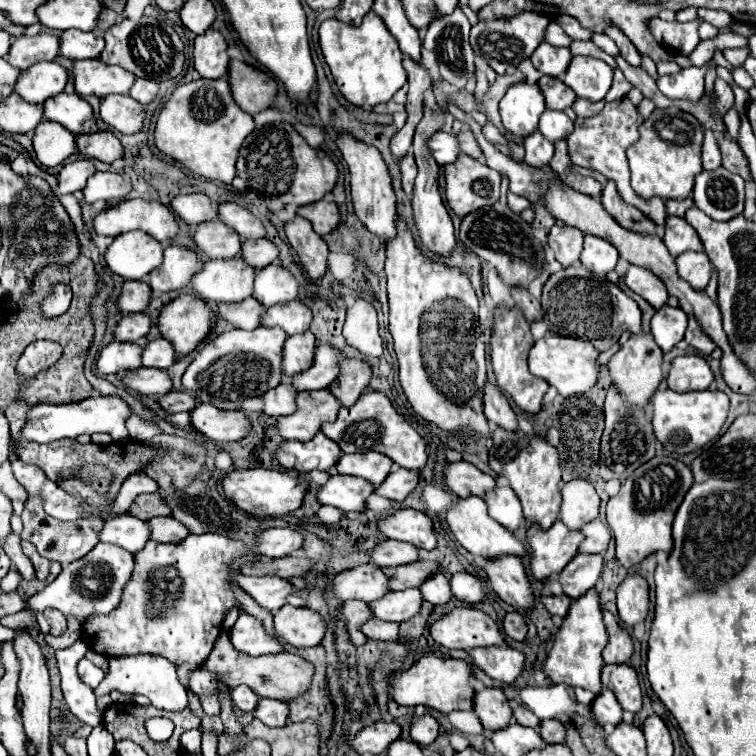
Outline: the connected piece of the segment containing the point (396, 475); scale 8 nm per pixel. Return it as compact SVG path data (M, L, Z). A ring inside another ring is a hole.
M398 469L394 473L390 473L384 483L376 489L378 495L388 497L392 501L402 503L418 485L420 481L420 473L418 471L410 471L410 469Z

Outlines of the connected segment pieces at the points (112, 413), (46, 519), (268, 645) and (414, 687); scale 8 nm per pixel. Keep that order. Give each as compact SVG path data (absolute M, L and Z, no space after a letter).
M94 395L84 401L76 403L66 403L66 405L34 405L28 411L26 425L22 429L22 437L26 441L36 441L36 443L52 443L64 437L78 437L82 433L110 433L114 441L128 439L128 429L126 429L126 419L130 417L130 407L124 399L120 397L104 397L104 395Z
M40 495L28 497L28 501L24 503L24 511L22 511L22 523L24 529L20 533L22 539L30 541L36 545L38 553L50 561L58 561L58 563L72 563L76 559L82 559L88 551L92 551L92 547L96 547L98 543L98 533L104 527L104 519L86 519L86 521L60 521L60 519L52 519L48 513L44 513L42 507L42 499Z
M240 613L236 625L230 629L230 641L238 651L248 655L266 655L284 651L284 645L274 635L270 635L256 617L248 613Z
M432 653L418 659L408 671L396 673L392 683L392 697L398 705L426 705L430 709L436 709L440 713L450 713L456 709L472 711L474 707L474 689L470 687L470 679L474 677L472 665L464 659L452 659L452 657L436 657Z

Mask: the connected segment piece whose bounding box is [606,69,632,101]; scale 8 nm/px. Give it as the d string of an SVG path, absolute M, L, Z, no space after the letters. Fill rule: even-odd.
M616 69L616 75L614 75L614 83L606 95L606 101L614 101L614 99L620 99L624 97L628 91L632 89L632 83L622 75L620 69Z

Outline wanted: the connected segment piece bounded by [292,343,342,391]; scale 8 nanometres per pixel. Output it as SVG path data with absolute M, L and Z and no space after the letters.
M330 343L318 345L314 365L308 371L292 377L294 389L296 391L326 389L340 375L340 359L342 359L342 353L338 349L334 349Z

